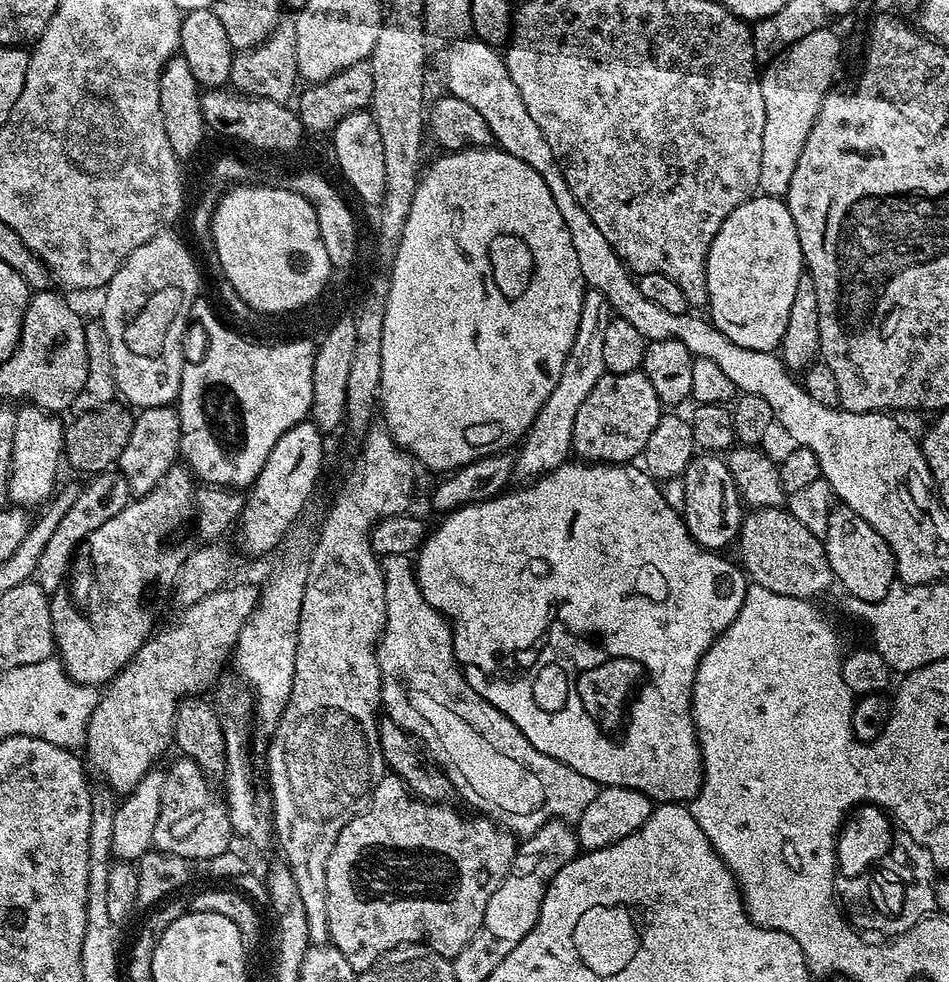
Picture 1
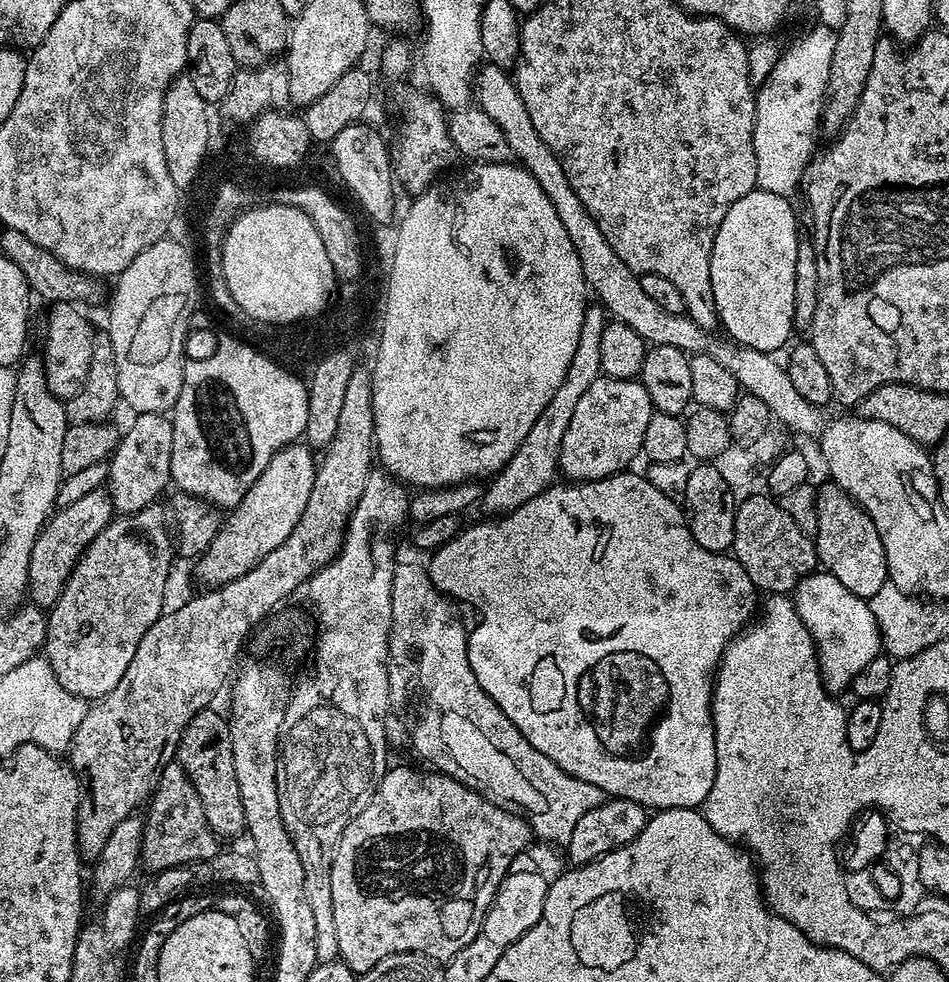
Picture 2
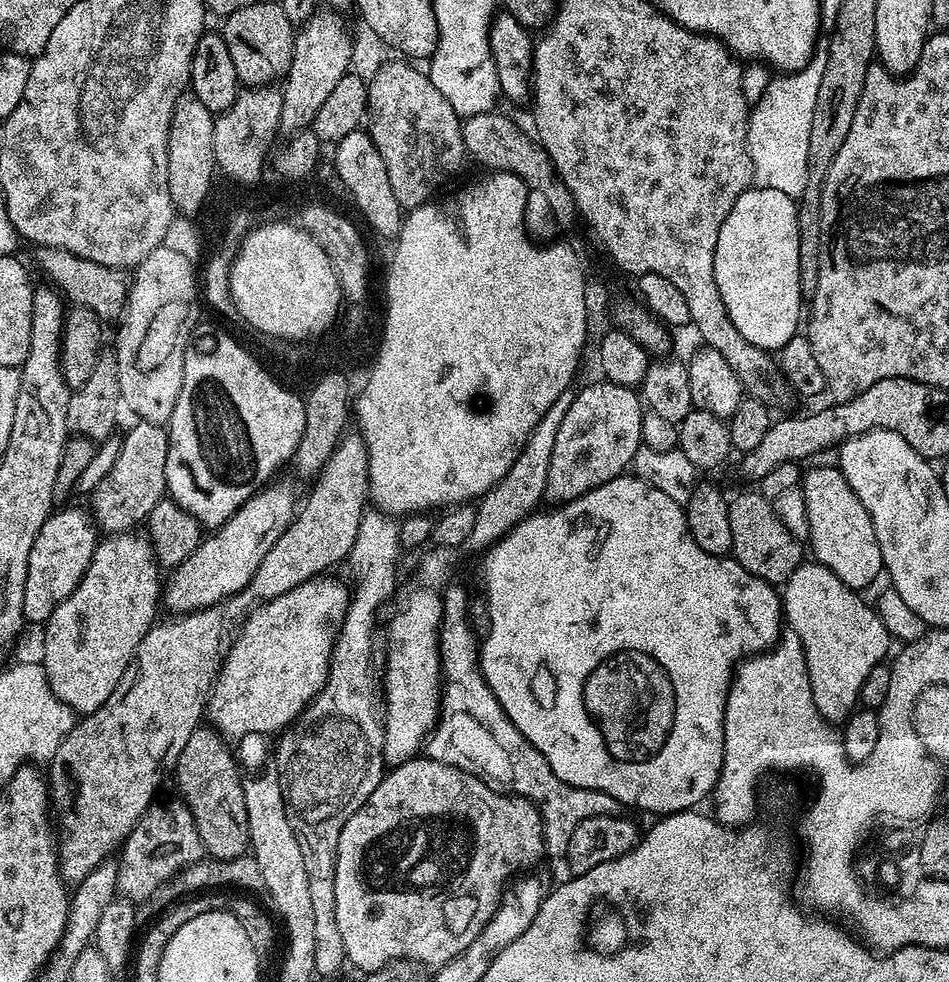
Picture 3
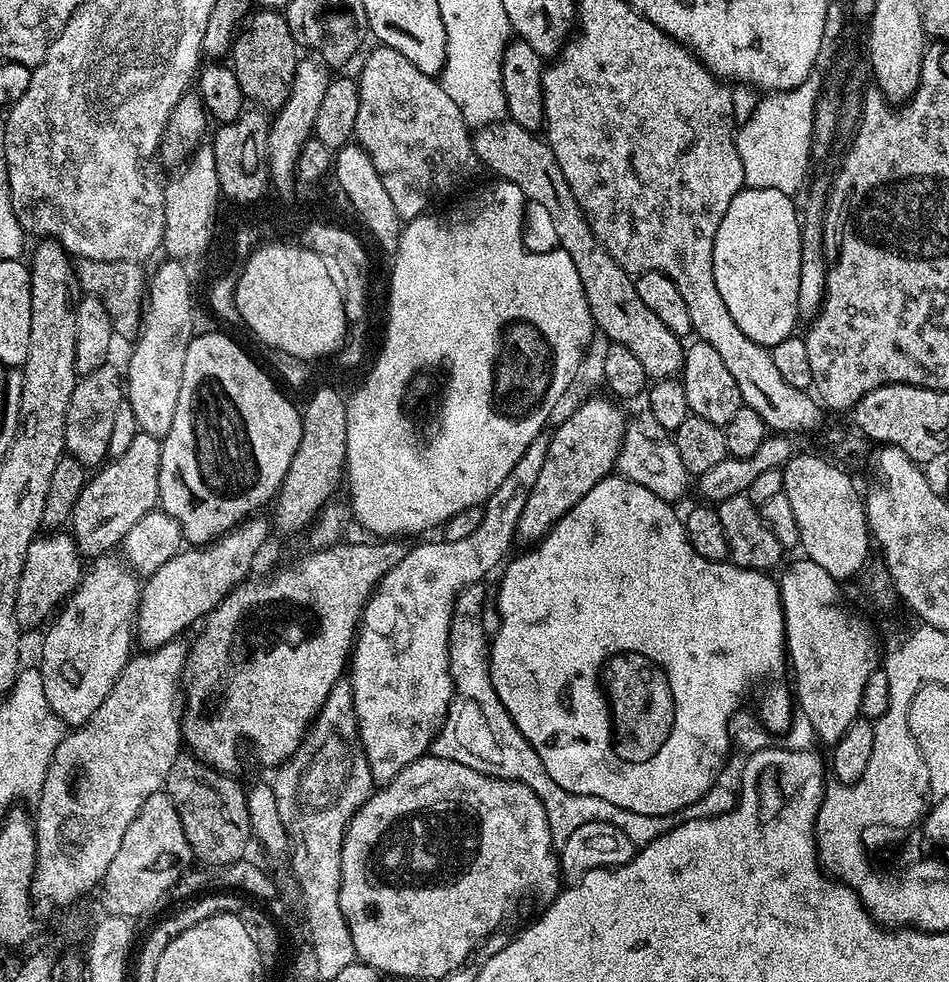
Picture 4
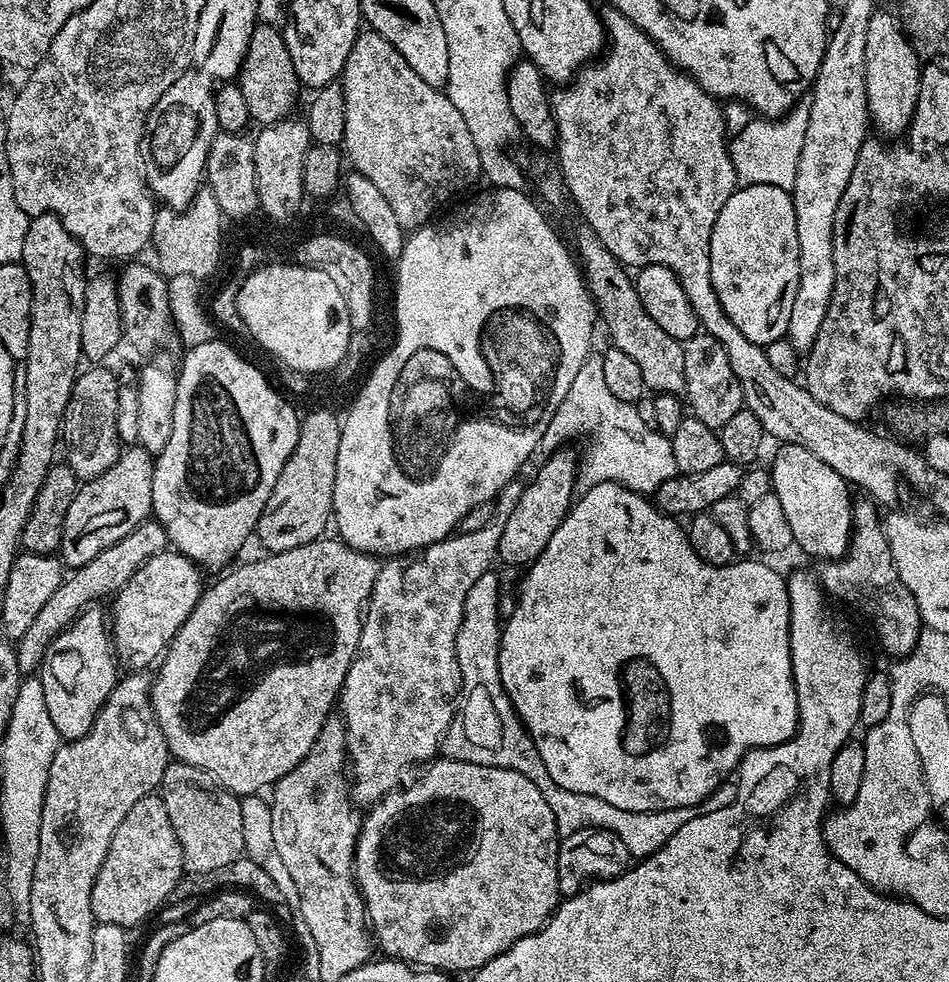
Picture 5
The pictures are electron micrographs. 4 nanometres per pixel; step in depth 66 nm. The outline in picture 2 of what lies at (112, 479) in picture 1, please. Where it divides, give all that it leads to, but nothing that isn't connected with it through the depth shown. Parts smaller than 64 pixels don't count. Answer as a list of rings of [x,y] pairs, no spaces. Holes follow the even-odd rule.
[[[104,488],[90,490],[90,494],[85,494],[79,502],[53,511],[34,542],[34,550],[30,550],[27,595],[31,603],[37,608],[51,610],[63,594],[66,582],[76,568],[76,561],[113,518],[112,500]]]

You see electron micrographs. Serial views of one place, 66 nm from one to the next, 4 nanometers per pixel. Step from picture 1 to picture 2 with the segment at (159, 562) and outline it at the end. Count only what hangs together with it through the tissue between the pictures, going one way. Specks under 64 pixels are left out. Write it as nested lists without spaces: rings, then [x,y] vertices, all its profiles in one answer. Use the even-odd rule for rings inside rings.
[[[157,502],[137,512],[120,514],[113,518],[113,520],[104,527],[102,534],[98,534],[98,538],[94,538],[94,542],[90,542],[88,549],[84,551],[80,559],[76,561],[76,568],[70,574],[63,594],[60,595],[58,602],[47,613],[48,629],[46,630],[42,655],[44,659],[50,662],[50,670],[54,670],[54,678],[58,678],[58,683],[62,686],[62,690],[66,690],[78,698],[89,702],[95,702],[101,700],[106,694],[110,694],[110,690],[114,690],[114,686],[118,686],[118,678],[122,678],[122,674],[126,674],[126,666],[130,666],[130,658],[134,658],[134,650],[138,650],[138,642],[142,642],[142,634],[146,634],[146,630],[150,630],[150,626],[154,626],[156,619],[165,611],[164,591],[168,588],[168,571],[172,568],[174,536],[170,531],[169,513],[166,511],[166,508],[166,513],[164,513],[162,505],[163,503]]]

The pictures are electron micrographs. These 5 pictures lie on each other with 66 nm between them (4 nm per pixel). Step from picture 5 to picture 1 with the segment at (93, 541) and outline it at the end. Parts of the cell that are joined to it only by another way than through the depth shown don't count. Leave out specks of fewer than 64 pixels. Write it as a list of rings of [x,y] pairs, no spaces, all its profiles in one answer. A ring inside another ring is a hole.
[[[154,406],[139,409],[132,421],[126,450],[122,450],[118,470],[128,483],[133,497],[145,496],[162,482],[165,474],[177,463],[180,454],[180,414],[172,406]]]

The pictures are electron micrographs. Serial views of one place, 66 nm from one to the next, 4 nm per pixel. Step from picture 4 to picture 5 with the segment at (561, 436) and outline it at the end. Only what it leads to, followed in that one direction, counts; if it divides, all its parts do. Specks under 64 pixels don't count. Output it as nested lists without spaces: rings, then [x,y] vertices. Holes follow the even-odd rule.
[[[556,450],[552,456],[536,472],[532,481],[524,484],[522,498],[518,498],[518,506],[504,521],[502,538],[498,544],[498,560],[502,565],[509,564],[512,568],[523,569],[533,564],[546,550],[546,542],[554,538],[554,530],[566,518],[568,509],[574,503],[572,491],[578,488],[578,460],[571,456],[568,450]]]

